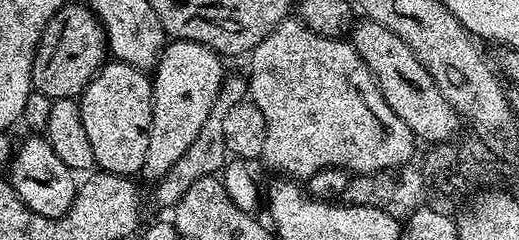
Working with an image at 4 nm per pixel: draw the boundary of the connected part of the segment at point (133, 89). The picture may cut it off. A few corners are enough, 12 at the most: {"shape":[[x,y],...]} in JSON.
{"shape":[[105,62],[79,96],[96,167],[146,161],[152,80]]}

